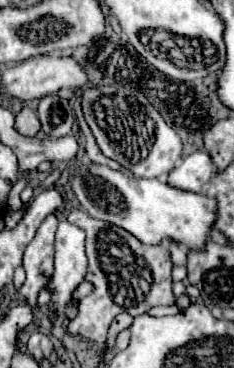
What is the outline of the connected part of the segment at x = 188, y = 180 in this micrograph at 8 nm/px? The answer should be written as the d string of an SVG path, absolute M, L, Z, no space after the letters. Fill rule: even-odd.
M195 151L195 153L187 155L181 161L181 165L177 165L173 171L169 171L167 183L181 191L199 193L201 187L211 179L213 171L215 171L215 165L213 165L209 153Z

